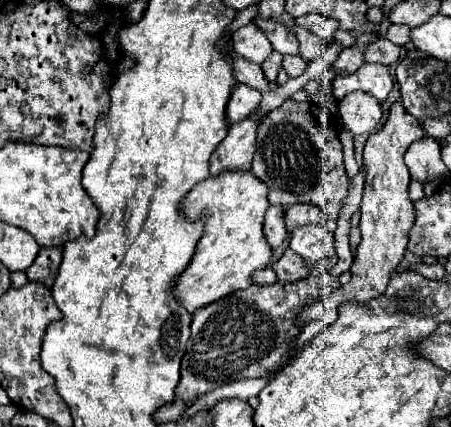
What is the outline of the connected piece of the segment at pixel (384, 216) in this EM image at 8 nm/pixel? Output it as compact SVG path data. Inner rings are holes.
M394 102L390 106L390 116L386 124L370 134L366 146L364 146L364 166L366 166L366 182L364 182L364 196L360 204L360 232L362 240L356 248L356 258L350 268L352 280L332 294L316 300L314 304L308 304L302 308L300 316L296 318L296 326L304 328L312 320L326 320L328 324L336 320L336 310L340 302L360 302L368 304L376 296L380 296L386 286L390 276L396 272L398 264L404 260L406 246L408 246L408 232L412 224L416 222L416 210L414 202L408 198L408 184L410 184L410 172L404 164L404 152L408 146L416 140L426 138L424 126L418 118L408 116L404 112L402 102Z

